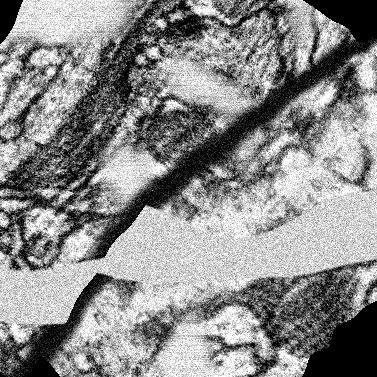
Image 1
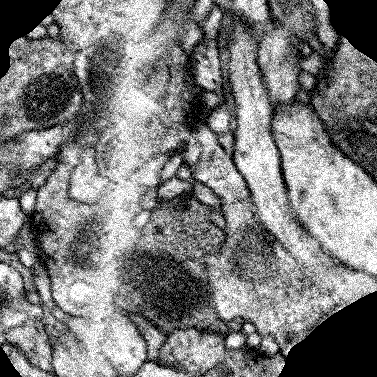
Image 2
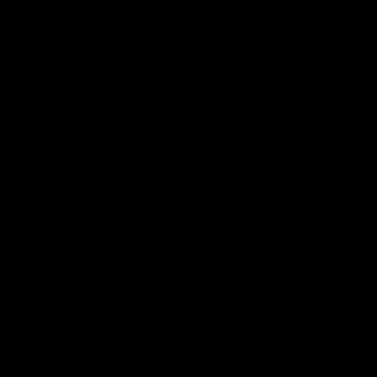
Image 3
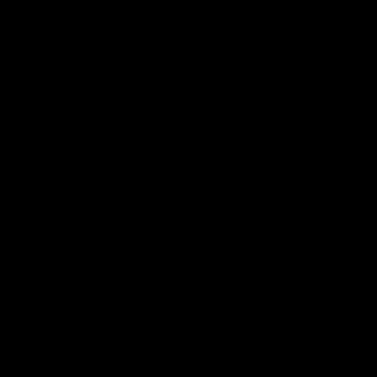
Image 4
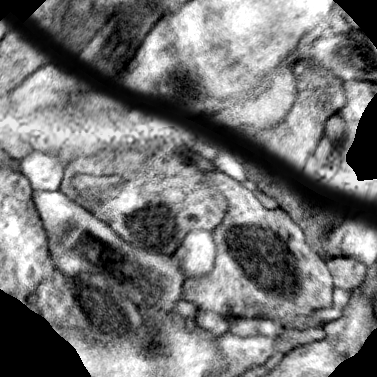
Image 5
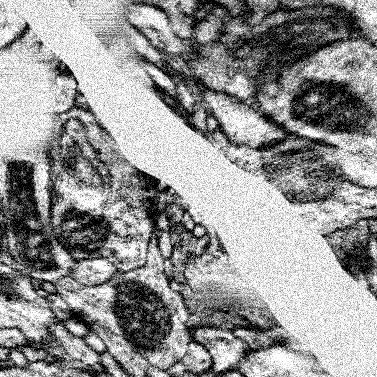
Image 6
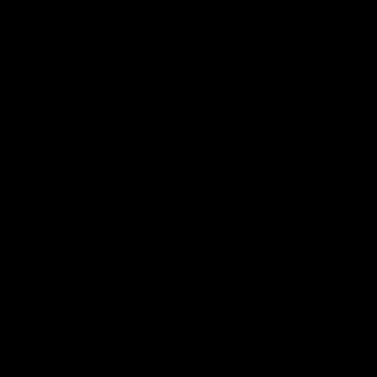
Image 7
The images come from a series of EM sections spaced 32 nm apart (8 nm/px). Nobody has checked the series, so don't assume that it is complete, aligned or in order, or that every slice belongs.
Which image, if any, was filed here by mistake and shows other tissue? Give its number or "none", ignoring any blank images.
1

